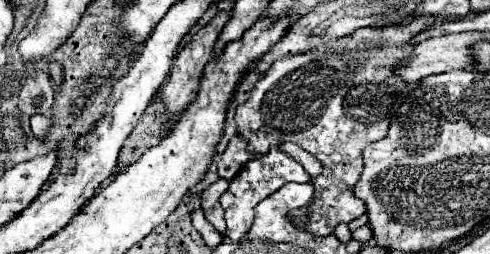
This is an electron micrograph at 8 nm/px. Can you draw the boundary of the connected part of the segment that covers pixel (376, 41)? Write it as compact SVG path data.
M415 18L409 26L359 28L355 34L343 36L335 44L331 44L327 48L327 58L313 58L305 66L303 66L305 56L291 56L291 58L277 60L271 66L271 70L267 70L267 74L257 80L249 100L237 106L237 112L235 112L237 130L241 136L247 138L251 150L263 152L283 142L295 142L297 146L313 154L323 164L321 174L311 178L315 186L315 198L307 212L307 224L299 224L297 228L315 236L329 236L333 234L333 228L337 224L341 222L347 224L365 212L365 204L361 200L355 200L351 192L351 188L355 186L363 170L361 150L369 142L385 138L391 122L391 114L401 106L407 92L411 92L409 84L397 78L391 72L391 68L399 58L405 58L411 52L413 46L409 44L409 38L413 38L433 22L435 22L433 18Z

